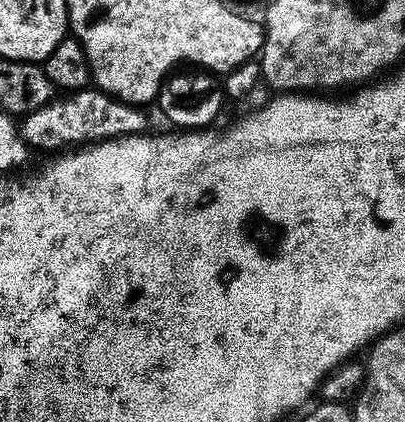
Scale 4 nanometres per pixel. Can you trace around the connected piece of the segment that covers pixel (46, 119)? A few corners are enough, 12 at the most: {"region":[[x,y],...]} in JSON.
{"region":[[98,90],[22,117],[32,149],[142,133],[144,109]]}

